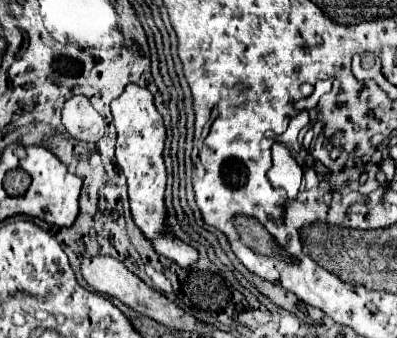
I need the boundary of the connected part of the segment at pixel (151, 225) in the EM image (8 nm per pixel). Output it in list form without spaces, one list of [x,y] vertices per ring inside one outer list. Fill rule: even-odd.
[[[128,84],[120,98],[112,102],[114,126],[118,132],[116,140],[116,158],[128,180],[128,198],[134,224],[144,232],[146,240],[152,244],[154,252],[174,262],[182,270],[190,270],[200,254],[196,248],[182,242],[168,224],[168,212],[164,206],[166,192],[166,166],[162,160],[162,150],[166,142],[166,128],[160,112],[154,106],[154,96],[150,90],[140,88],[136,84]]]

